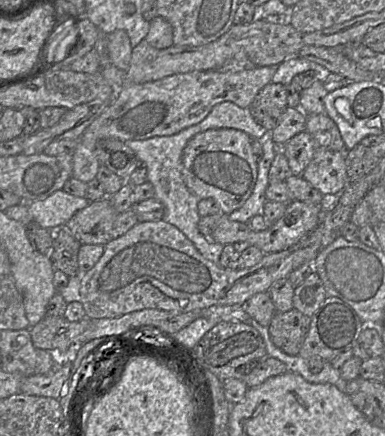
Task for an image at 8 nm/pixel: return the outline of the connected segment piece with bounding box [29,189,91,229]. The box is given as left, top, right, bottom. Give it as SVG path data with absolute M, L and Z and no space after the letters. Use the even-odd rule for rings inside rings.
M58 190L43 200L29 204L32 221L48 229L58 229L67 224L72 216L90 204L87 197L78 197Z

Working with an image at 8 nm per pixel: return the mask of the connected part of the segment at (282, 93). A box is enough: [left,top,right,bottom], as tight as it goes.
[249,82,287,132]

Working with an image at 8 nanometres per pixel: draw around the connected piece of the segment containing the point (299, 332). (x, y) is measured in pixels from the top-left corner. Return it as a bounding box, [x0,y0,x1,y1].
[268,308,311,356]

